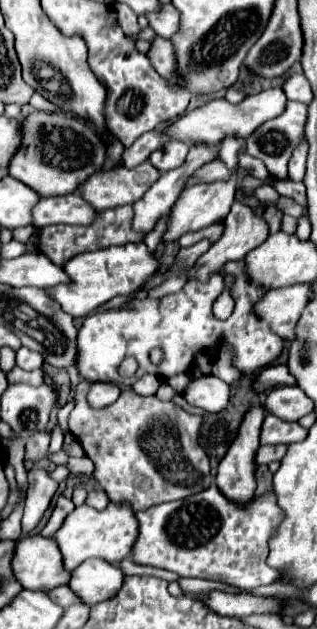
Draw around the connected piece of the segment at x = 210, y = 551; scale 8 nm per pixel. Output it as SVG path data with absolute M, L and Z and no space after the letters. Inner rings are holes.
M211 484L207 490L201 490L199 494L193 494L189 498L153 506L145 512L137 512L137 520L139 520L139 538L133 548L133 562L137 564L165 568L177 572L179 576L217 580L241 590L253 590L265 584L273 584L279 582L283 576L281 570L267 566L269 538L277 532L277 526L283 520L283 512L277 506L277 498L273 490L265 492L259 498L253 498L245 506L243 504L239 506L237 502L225 498L217 488L217 484Z

